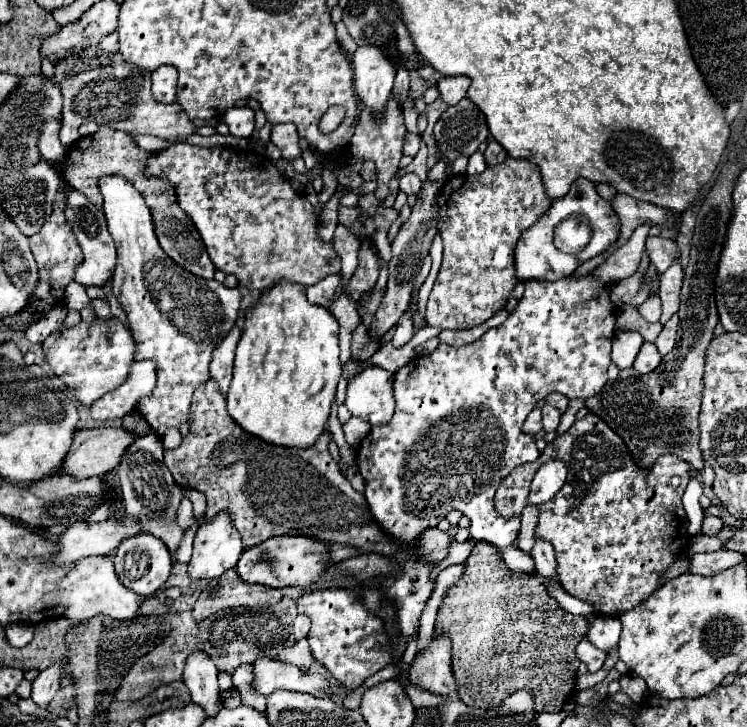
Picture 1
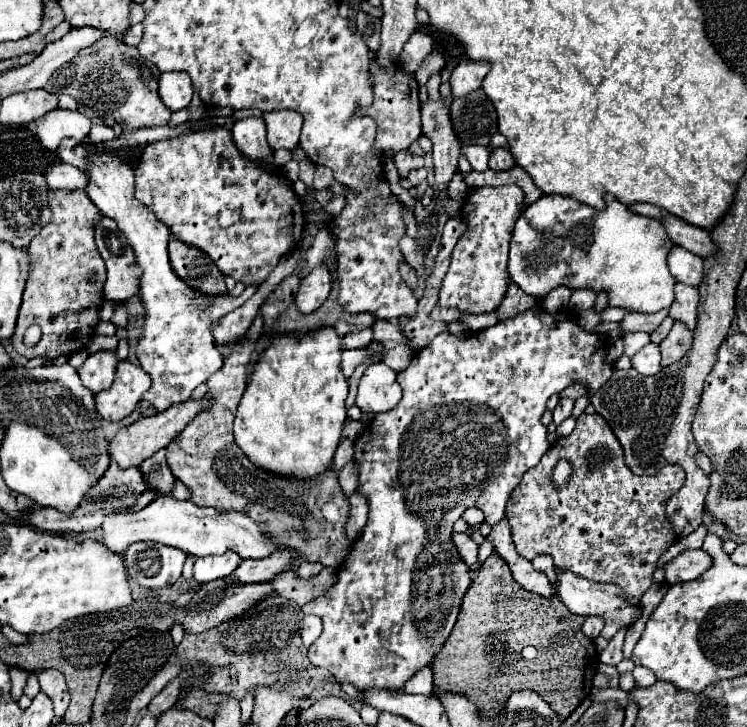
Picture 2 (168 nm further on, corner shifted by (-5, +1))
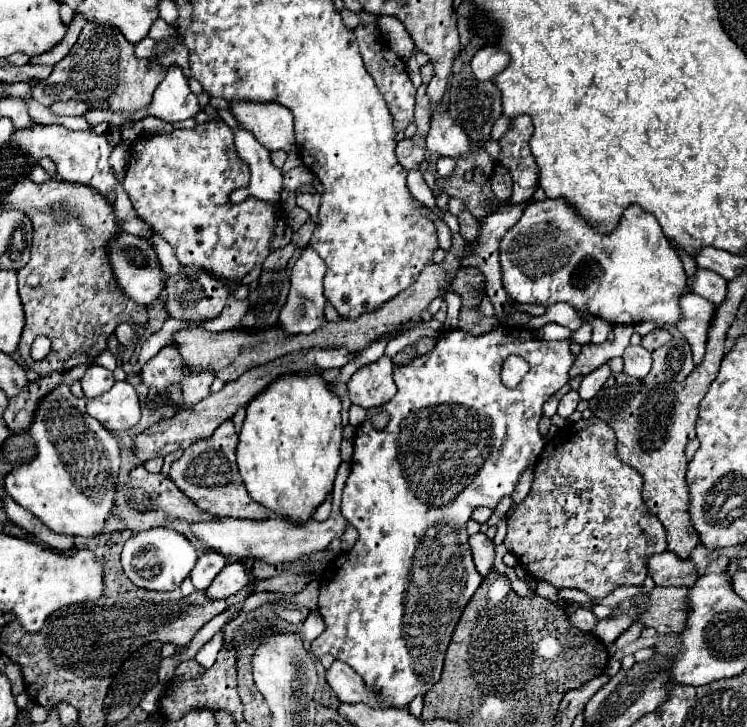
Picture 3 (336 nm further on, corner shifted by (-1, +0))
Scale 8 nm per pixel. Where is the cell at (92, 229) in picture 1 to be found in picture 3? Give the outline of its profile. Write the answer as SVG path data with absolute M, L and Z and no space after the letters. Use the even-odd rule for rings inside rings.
M121 232L117 238L111 240L109 244L109 260L117 278L119 288L137 304L149 306L153 300L157 300L163 292L163 286L167 282L167 274L163 274L157 252L153 250L153 246L139 238L139 236L131 236L127 232Z

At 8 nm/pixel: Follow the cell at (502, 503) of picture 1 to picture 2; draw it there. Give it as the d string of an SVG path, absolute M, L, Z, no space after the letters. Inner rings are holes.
M597 413L579 417L573 433L565 437L565 447L559 443L551 445L551 449L543 455L541 463L523 475L523 481L515 487L515 493L511 493L507 501L505 515L511 525L517 553L525 559L533 559L539 553L549 553L555 561L555 567L565 567L589 581L615 583L623 589L627 601L635 605L653 585L655 563L675 543L675 529L667 519L665 505L673 497L673 493L681 489L683 479L683 467L675 463L667 463L663 471L653 477L641 477L631 473L631 469L627 469L625 465L623 449L605 419ZM563 457L571 461L573 475L565 489L553 489L551 469Z

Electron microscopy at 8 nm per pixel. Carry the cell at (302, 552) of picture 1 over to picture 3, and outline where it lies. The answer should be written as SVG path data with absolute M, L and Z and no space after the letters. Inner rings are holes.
M241 562L227 564L217 578L211 582L211 586L205 590L205 596L211 600L223 600L241 590L249 582L249 574Z

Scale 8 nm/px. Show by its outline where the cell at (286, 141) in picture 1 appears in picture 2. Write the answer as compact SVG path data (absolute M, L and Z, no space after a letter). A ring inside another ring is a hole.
M271 111L263 115L269 131L269 145L271 149L292 150L299 144L299 133L303 125L303 117L295 111Z

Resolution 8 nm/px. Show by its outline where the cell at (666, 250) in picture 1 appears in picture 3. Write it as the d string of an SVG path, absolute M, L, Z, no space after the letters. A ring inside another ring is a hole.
M699 268L695 272L695 278L693 278L691 286L693 286L695 294L703 296L705 300L713 302L715 306L719 306L719 302L723 302L725 294L727 294L725 278L721 278L719 274L715 274L711 270L703 270L703 268Z

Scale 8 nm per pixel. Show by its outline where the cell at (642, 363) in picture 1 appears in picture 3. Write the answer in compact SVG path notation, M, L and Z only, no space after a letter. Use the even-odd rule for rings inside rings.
M627 346L623 352L623 366L627 376L643 380L651 370L651 354L641 346Z

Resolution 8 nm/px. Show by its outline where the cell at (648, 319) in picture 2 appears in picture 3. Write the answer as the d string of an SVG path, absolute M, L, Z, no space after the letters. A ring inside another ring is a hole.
M615 326L615 340L605 344L589 344L581 348L577 362L571 366L569 376L575 378L577 374L589 374L601 368L609 358L621 356L623 350L629 346L629 338L633 334L633 326Z

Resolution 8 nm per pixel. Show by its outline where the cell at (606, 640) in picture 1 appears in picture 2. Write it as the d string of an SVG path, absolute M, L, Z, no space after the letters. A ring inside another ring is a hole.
M587 617L587 621L583 623L583 633L587 635L587 637L591 637L591 639L597 639L599 637L599 633L601 633L601 629L603 629L603 625L605 625L605 621L603 621L603 617Z

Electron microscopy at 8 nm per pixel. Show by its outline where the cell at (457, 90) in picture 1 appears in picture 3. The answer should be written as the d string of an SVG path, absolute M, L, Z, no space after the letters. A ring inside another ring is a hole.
M485 46L471 60L473 76L477 80L491 80L495 74L505 70L505 66L509 64L509 58L511 56L503 50L499 50L497 46Z

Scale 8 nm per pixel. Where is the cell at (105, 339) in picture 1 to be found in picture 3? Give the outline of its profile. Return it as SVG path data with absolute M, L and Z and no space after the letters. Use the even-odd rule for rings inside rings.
M91 364L85 372L85 376L81 378L81 388L85 392L85 398L101 396L107 390L111 390L113 384L115 384L113 372L109 372L107 368L103 368L99 364Z

